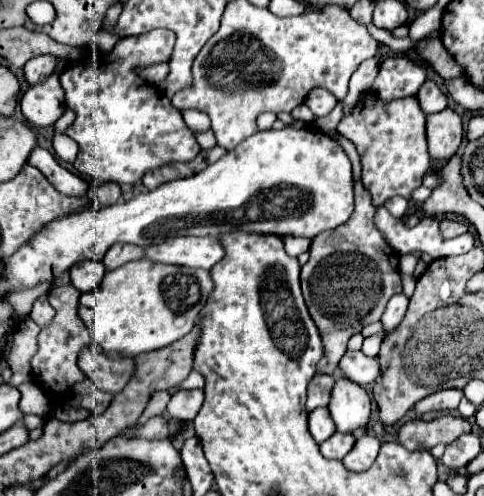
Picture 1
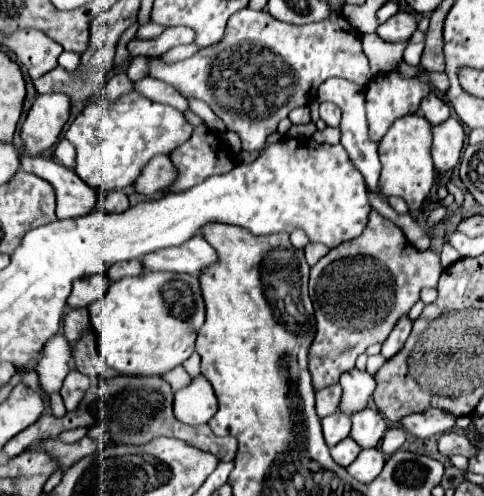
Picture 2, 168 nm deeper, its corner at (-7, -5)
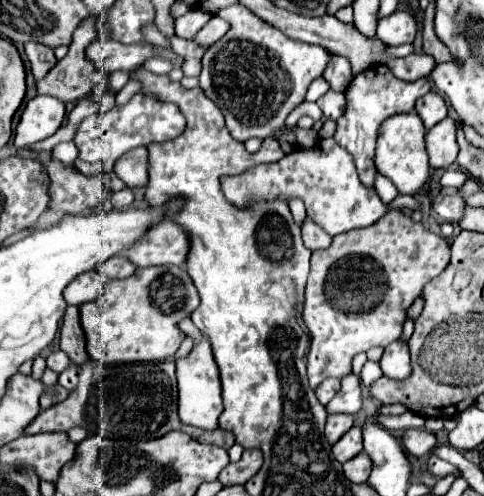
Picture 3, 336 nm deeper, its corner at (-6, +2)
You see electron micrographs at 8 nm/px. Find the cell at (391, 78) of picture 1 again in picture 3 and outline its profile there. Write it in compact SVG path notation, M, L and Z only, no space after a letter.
M371 65L371 69L365 69L351 81L351 85L345 91L347 109L345 109L343 117L337 119L337 129L335 129L333 139L353 155L357 171L361 173L363 185L373 187L373 183L375 183L377 171L373 165L373 155L375 155L375 141L377 141L379 125L391 115L413 111L415 101L429 91L431 91L431 81L427 77L411 81L411 83L401 81L391 73L391 69L387 65Z

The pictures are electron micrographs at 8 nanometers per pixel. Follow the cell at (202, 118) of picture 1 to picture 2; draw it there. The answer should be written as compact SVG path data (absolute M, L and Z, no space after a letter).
M150 76L142 78L142 80L134 82L134 90L144 94L150 100L174 106L180 112L188 110L188 100L184 96L180 96L180 92L176 92L176 88L172 88L170 84L166 84L162 80L156 80L156 78L150 78Z

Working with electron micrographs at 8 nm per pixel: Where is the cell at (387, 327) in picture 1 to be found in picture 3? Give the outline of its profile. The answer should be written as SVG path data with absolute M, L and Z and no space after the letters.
M393 341L385 347L385 353L381 357L381 369L385 377L391 379L407 379L411 375L411 363L409 363L409 349L407 345Z

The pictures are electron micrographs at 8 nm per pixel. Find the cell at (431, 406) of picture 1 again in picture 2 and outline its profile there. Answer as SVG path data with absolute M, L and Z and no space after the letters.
M432 408L428 412L422 414L412 414L406 416L404 420L400 420L400 424L414 436L418 438L430 438L436 434L444 434L450 432L456 424L456 416L452 416L452 412L444 412L440 408Z

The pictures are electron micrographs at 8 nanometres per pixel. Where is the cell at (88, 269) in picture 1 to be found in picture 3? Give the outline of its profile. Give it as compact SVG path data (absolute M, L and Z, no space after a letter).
M95 269L95 271L87 271L87 273L81 273L79 277L75 277L63 291L63 297L69 305L83 305L91 299L97 297L97 293L101 291L105 279L101 277L101 273Z

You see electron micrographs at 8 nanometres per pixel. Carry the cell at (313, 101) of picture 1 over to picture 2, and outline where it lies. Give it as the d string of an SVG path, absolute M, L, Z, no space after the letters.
M322 102L320 104L320 118L328 126L338 126L340 124L340 108L336 108L336 104L332 104L332 102Z

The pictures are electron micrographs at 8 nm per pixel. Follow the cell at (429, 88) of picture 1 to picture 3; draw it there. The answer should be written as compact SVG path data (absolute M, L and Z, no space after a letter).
M429 91L427 95L423 95L417 101L415 111L423 119L425 129L431 129L433 125L437 125L439 121L443 121L447 117L447 105L445 105L443 97L439 93L433 93L433 91Z

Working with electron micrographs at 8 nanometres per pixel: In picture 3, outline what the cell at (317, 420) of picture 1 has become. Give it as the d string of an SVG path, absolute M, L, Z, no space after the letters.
M329 415L327 425L325 425L325 437L333 445L337 443L349 429L353 427L353 417L351 415Z

